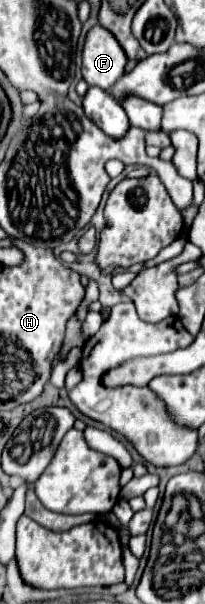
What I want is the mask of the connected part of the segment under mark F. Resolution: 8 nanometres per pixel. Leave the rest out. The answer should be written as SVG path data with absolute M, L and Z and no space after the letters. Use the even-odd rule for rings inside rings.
M100 25L92 27L82 53L84 81L108 91L124 75L126 63L128 57L124 55L124 49L116 37Z

